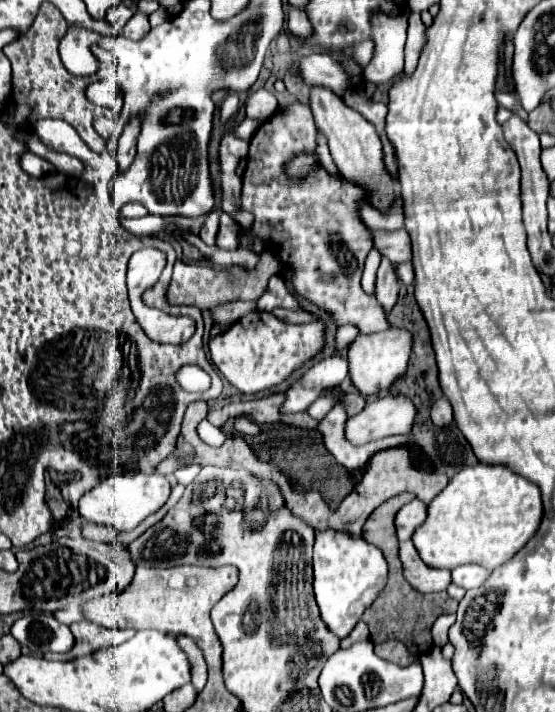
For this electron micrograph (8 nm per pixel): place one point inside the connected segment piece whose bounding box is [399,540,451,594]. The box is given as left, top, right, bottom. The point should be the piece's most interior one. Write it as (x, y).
(422, 578)

